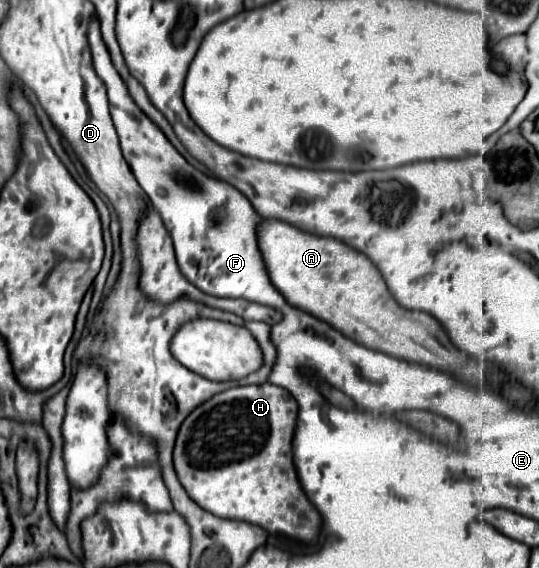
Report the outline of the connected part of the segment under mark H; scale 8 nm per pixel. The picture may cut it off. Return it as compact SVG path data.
M272 383L234 387L196 407L182 423L174 447L174 469L190 499L218 517L248 521L264 527L268 533L284 533L302 541L312 541L322 529L322 517L308 501L294 467L292 439L296 419L296 399L286 389Z

